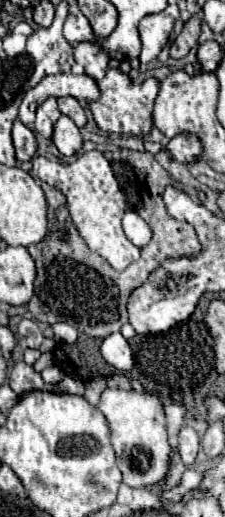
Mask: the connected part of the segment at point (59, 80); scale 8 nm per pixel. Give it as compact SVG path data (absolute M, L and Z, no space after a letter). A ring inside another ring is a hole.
M56 74L56 76L46 76L40 80L32 90L26 92L20 110L18 110L18 120L24 126L34 124L36 108L50 96L74 96L80 102L90 102L100 96L100 90L94 82L94 78L82 74L82 76L72 76L72 74Z

